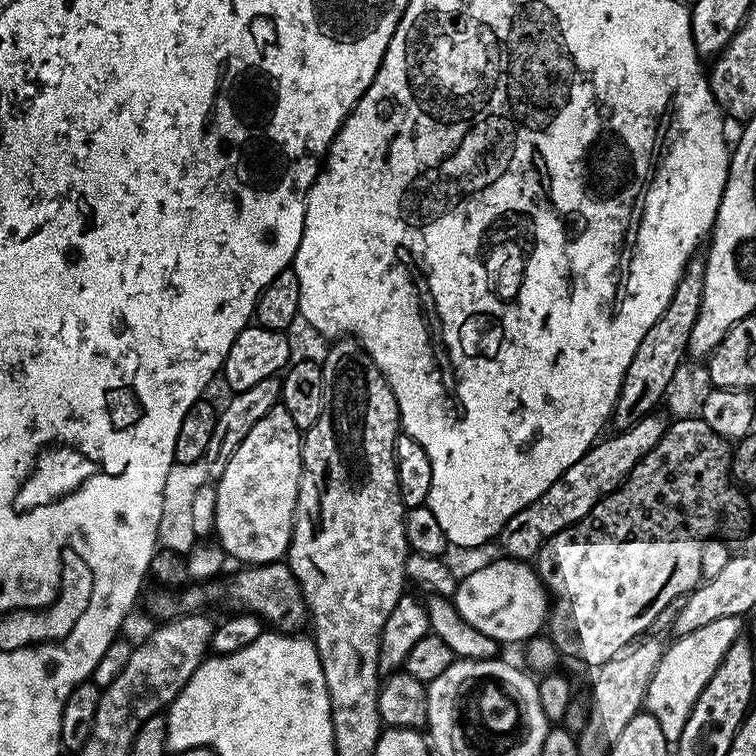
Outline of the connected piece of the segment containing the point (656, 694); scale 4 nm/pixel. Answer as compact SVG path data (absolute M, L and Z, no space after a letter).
M741 617L718 618L707 626L698 626L685 636L676 636L673 644L664 649L662 662L658 662L658 670L654 670L654 678L650 678L650 686L646 690L644 708L658 721L662 734L670 742L680 739L682 730L686 730L686 718L690 718L690 710L694 710L694 702L706 690L706 682L714 678L718 666L726 658L730 646L735 640L741 639Z

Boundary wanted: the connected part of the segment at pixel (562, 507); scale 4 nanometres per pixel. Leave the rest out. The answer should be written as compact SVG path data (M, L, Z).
M660 414L643 416L633 428L617 431L617 436L593 444L591 450L582 454L582 458L578 458L578 462L574 462L574 466L570 466L570 470L566 470L566 474L562 474L558 482L550 486L550 490L546 490L546 494L542 494L533 504L514 514L510 522L506 522L498 537L499 551L513 560L531 561L541 546L554 538L554 534L586 518L586 514L590 514L590 510L594 510L602 498L620 487L632 475L638 462L642 462L642 458L646 458L646 454L658 446L668 425L669 421L663 420Z

